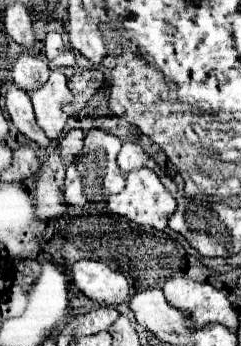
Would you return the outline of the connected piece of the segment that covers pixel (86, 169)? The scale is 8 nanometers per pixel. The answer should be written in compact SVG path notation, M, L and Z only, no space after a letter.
M89 129L85 135L85 145L77 159L67 167L65 175L65 203L69 205L87 205L95 201L105 201L111 193L119 193L125 187L125 177L117 165L117 153L121 149L119 137L103 131L103 129Z

